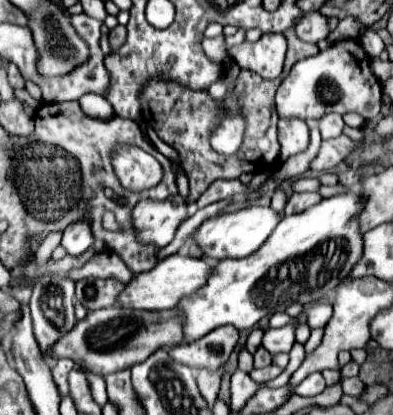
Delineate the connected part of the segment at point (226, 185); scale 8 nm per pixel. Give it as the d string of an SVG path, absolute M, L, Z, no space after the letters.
M217 179L217 181L213 181L211 187L197 199L197 205L199 205L199 207L207 207L207 205L211 205L211 203L215 203L215 201L223 201L223 199L227 199L227 197L231 197L231 195L247 195L247 193L249 193L249 189L247 189L239 179L235 179L235 181Z

